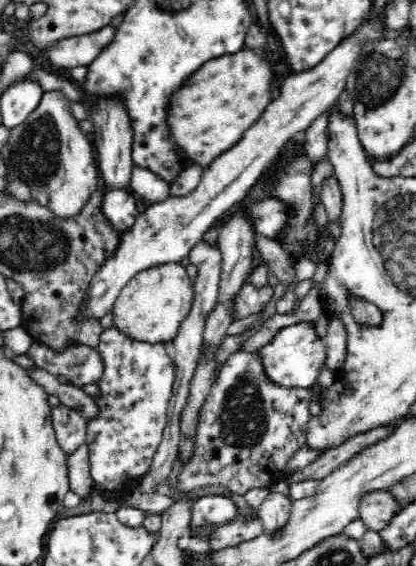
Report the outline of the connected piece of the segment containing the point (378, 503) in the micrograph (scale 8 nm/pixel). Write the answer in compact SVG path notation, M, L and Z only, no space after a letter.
M386 490L366 493L358 505L358 518L368 530L380 531L390 523L398 511L396 500Z

